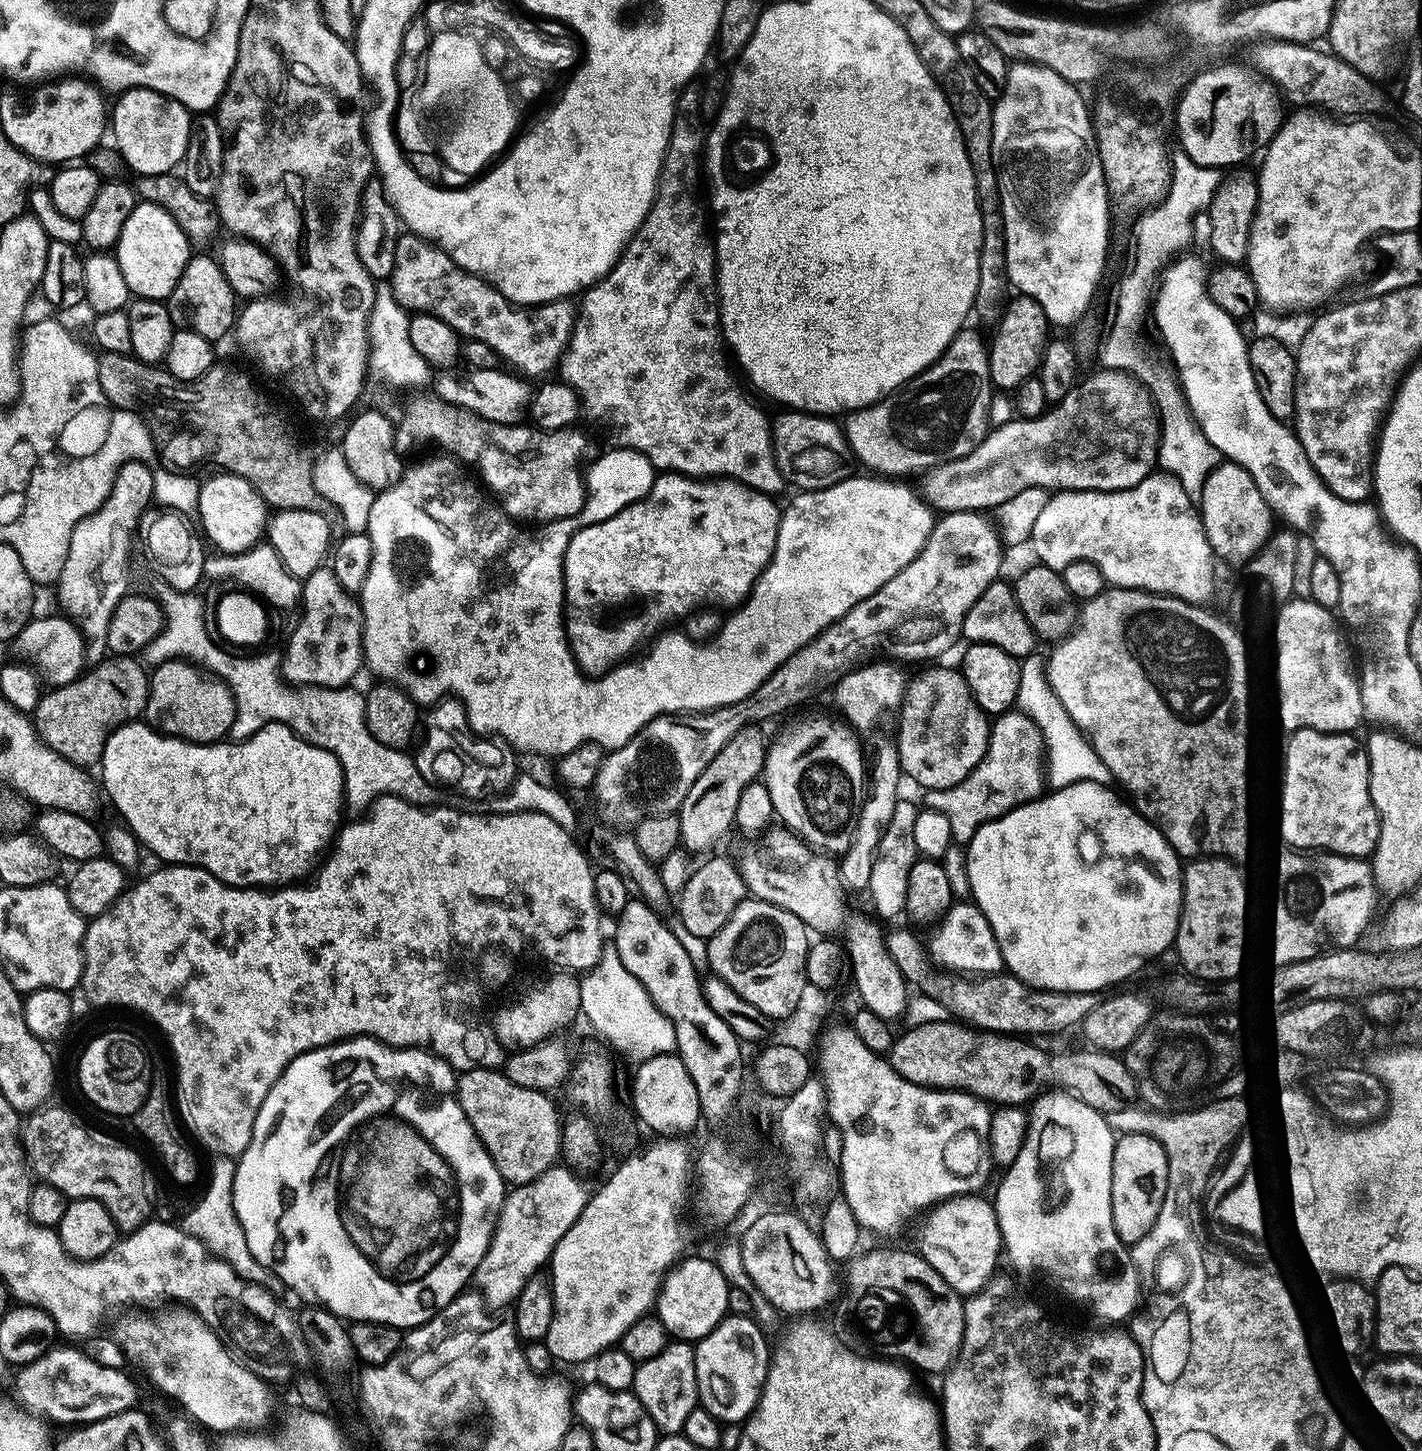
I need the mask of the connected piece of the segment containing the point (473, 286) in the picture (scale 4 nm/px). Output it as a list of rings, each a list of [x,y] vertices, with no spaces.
[[[415,234],[401,235],[394,250],[394,270],[390,279],[394,298],[409,313],[428,312],[446,323],[452,320],[452,326],[456,324],[456,296],[480,296],[480,300],[472,300],[472,304],[480,304],[484,312],[488,312],[488,308],[496,308],[503,296],[502,293],[492,296],[492,292],[488,292],[487,280],[460,268],[441,248]]]

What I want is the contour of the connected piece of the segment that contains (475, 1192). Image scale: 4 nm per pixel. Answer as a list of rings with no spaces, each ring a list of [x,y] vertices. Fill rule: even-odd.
[[[354,1036],[350,1040],[341,1040],[339,1044],[331,1044],[325,1048],[315,1048],[302,1053],[301,1056],[294,1057],[284,1068],[278,1082],[274,1082],[270,1094],[266,1094],[266,1098],[254,1118],[254,1126],[250,1134],[250,1146],[246,1146],[246,1150],[236,1160],[234,1210],[238,1214],[238,1222],[242,1226],[242,1230],[246,1234],[246,1246],[250,1246],[250,1254],[254,1254],[254,1258],[258,1258],[258,1262],[262,1262],[262,1266],[266,1266],[266,1270],[273,1272],[283,1282],[289,1293],[293,1292],[294,1295],[301,1296],[305,1305],[326,1308],[345,1322],[369,1320],[370,1322],[389,1324],[401,1330],[409,1330],[434,1318],[444,1307],[449,1306],[456,1296],[459,1296],[469,1287],[470,1281],[475,1277],[478,1270],[478,1262],[482,1262],[482,1258],[492,1241],[492,1229],[495,1228],[496,1220],[500,1216],[500,1207],[504,1205],[506,1181],[502,1178],[498,1166],[494,1166],[492,1155],[486,1150],[486,1146],[482,1146],[474,1126],[470,1126],[470,1122],[456,1098],[457,1079],[457,1073],[441,1056],[433,1056],[432,1053],[424,1051],[423,1048],[391,1048],[389,1044],[382,1044],[379,1040],[370,1036]]]

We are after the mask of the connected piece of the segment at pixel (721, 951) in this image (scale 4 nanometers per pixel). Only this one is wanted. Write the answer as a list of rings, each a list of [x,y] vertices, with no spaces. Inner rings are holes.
[[[745,898],[741,904],[730,914],[726,926],[708,937],[708,964],[717,977],[723,979],[738,994],[752,1006],[756,1006],[763,1014],[773,1021],[783,1022],[798,1006],[798,998],[802,998],[802,990],[808,983],[806,974],[806,958],[810,943],[809,929],[794,914],[782,910],[765,900]]]

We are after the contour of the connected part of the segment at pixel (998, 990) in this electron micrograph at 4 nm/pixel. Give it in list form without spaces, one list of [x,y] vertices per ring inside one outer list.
[[[896,930],[893,933],[890,932],[885,940],[890,956],[894,959],[906,984],[921,995],[930,997],[943,1005],[953,1019],[979,1031],[1019,1036],[1060,1032],[1078,1026],[1086,1014],[1094,1006],[1100,1005],[1104,999],[1103,993],[1094,991],[1029,990],[1027,985],[1011,974],[984,974],[973,978],[951,976],[943,969],[934,968],[936,966],[929,951],[921,947],[922,944],[914,933],[908,930]]]

